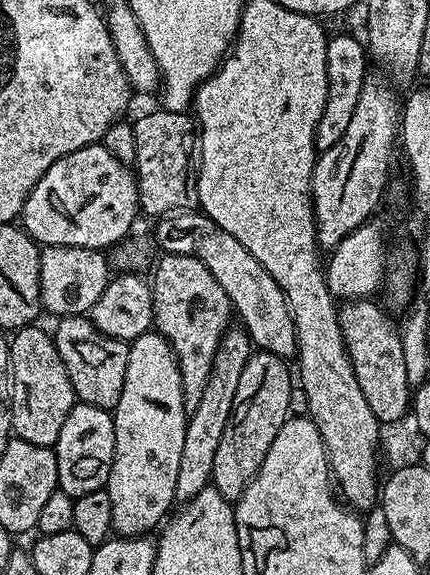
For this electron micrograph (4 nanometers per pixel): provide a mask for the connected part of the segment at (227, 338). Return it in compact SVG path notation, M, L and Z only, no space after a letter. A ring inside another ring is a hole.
M241 326L228 327L217 346L217 354L213 354L213 370L209 370L209 383L205 385L205 391L201 394L201 402L197 402L197 410L190 413L187 418L185 443L181 449L181 463L177 469L176 501L192 500L211 484L217 445L221 443L221 438L225 434L225 426L233 410L233 397L237 394L241 373L245 371L245 362L249 362L251 355L253 345L247 331Z

